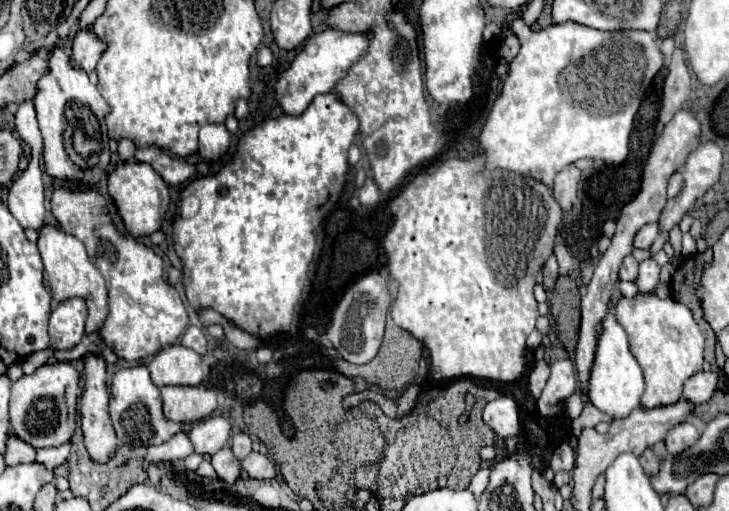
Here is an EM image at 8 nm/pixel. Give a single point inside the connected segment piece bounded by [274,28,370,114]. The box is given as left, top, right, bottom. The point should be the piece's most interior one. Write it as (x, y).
(326, 57)

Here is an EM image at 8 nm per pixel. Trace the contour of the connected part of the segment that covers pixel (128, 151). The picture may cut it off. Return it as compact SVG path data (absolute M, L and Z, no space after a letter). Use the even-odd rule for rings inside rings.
M124 138L124 140L118 142L118 154L120 154L122 160L132 160L134 158L134 150L136 150L136 146L134 146L132 140Z

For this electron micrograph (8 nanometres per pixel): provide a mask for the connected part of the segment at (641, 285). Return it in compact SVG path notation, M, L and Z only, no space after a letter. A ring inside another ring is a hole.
M652 258L642 260L640 262L640 270L638 270L638 278L636 278L638 290L640 292L650 292L656 286L658 276L660 276L660 266Z

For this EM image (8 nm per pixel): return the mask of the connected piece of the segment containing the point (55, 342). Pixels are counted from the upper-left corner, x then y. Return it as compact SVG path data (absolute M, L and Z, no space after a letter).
M70 298L58 304L50 316L50 348L68 350L74 348L86 332L88 308L84 300Z

